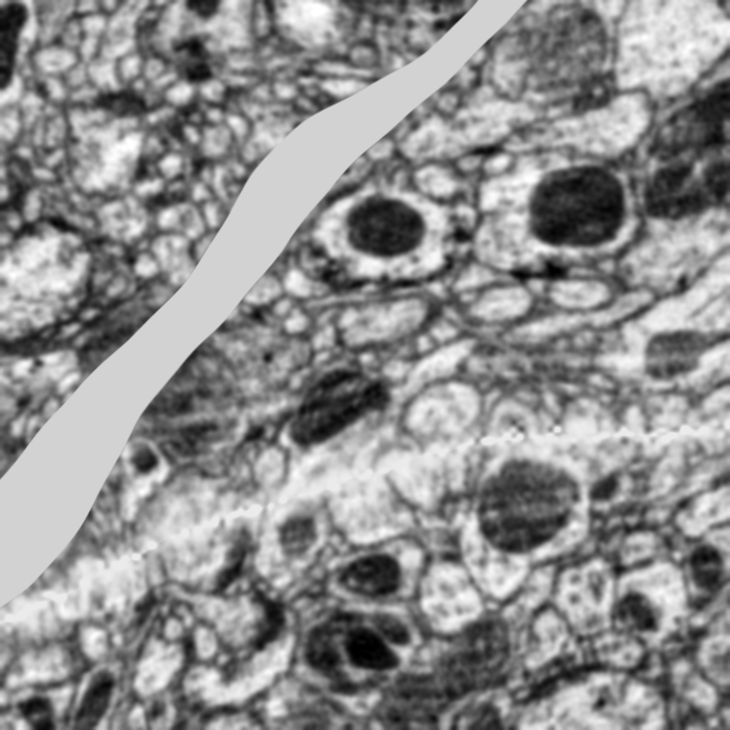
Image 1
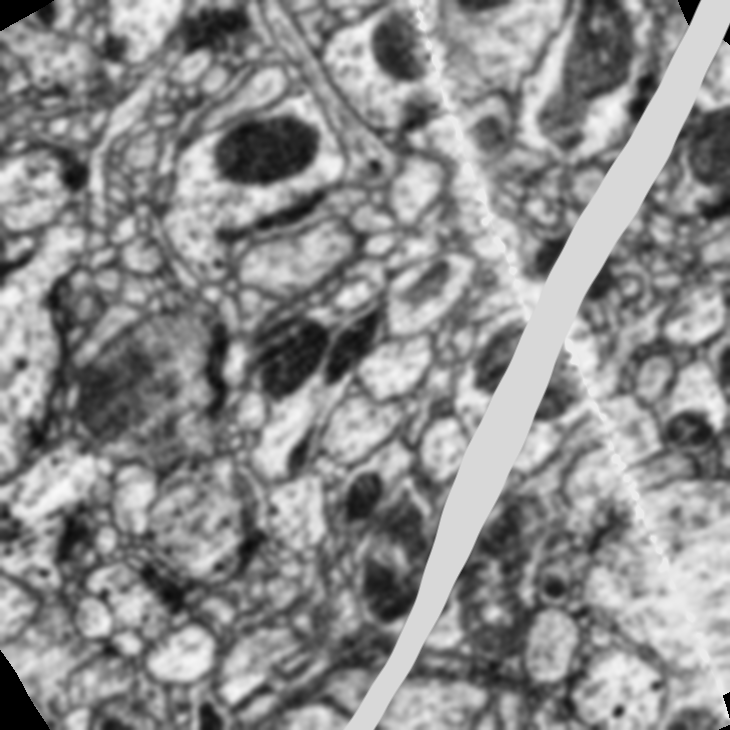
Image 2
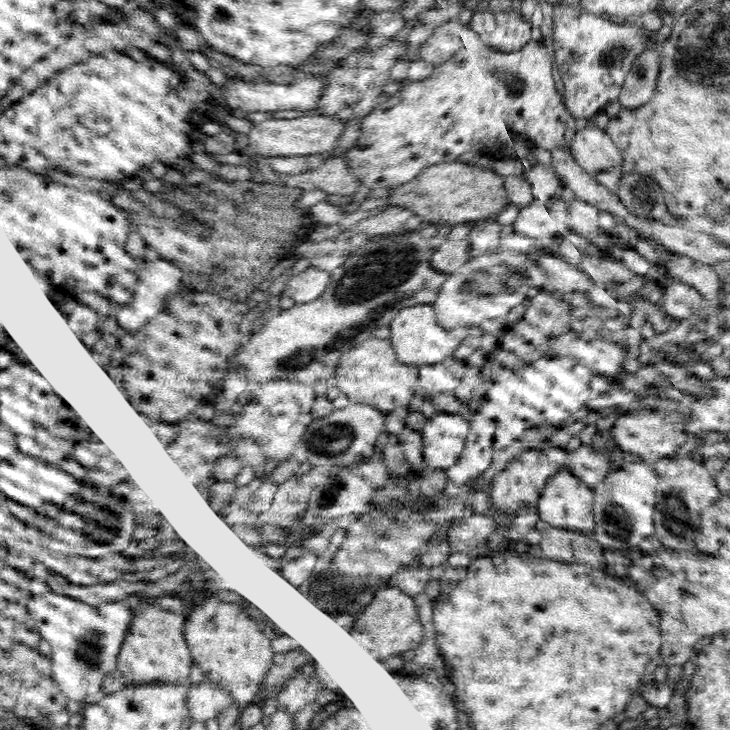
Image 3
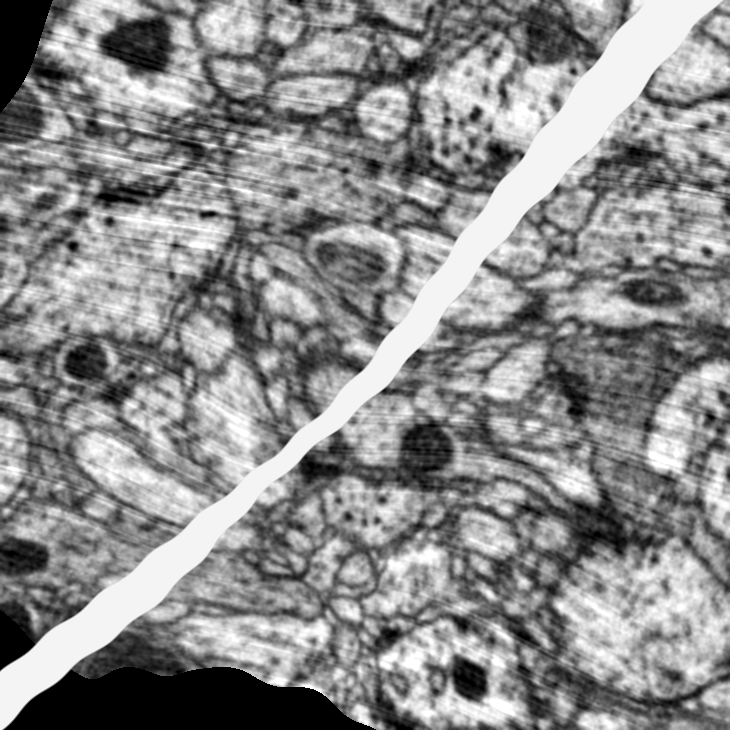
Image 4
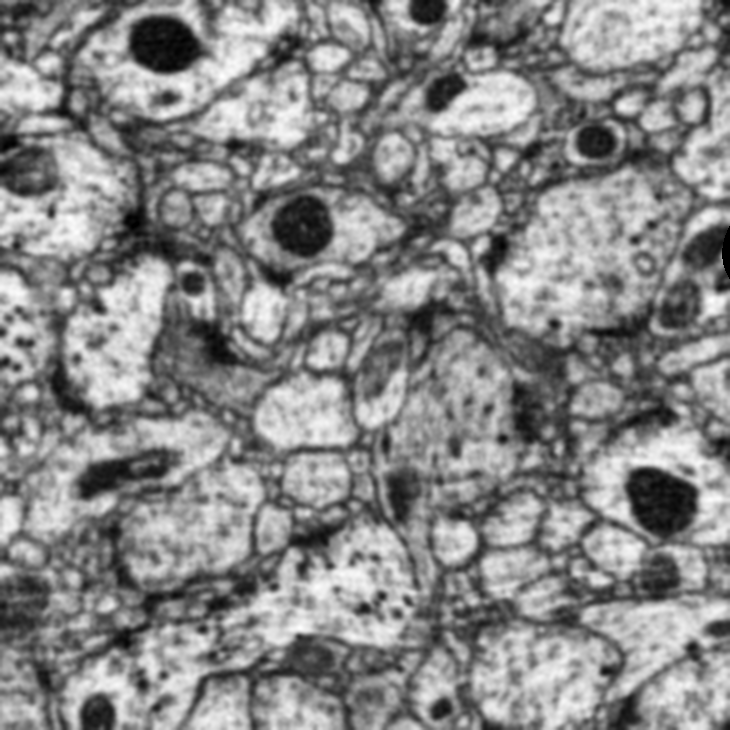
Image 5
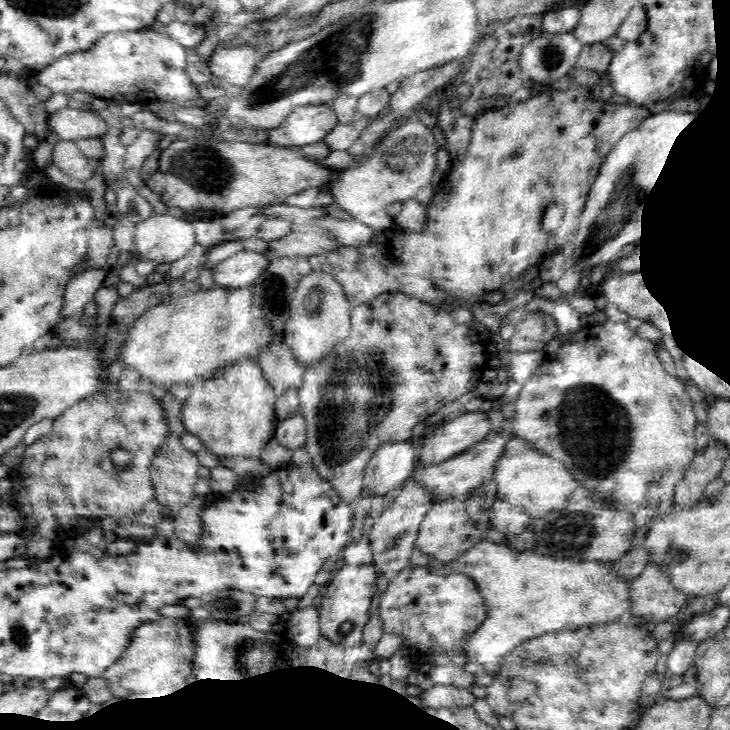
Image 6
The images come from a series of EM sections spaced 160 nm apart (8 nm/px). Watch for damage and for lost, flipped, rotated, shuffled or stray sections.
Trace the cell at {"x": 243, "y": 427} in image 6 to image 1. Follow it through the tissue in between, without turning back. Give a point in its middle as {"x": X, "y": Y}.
{"x": 367, "y": 504}

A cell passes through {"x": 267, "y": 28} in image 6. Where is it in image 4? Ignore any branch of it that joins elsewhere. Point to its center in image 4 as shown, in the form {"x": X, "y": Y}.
{"x": 357, "y": 567}

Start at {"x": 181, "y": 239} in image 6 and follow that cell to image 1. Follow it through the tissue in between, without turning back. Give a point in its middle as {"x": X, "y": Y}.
{"x": 270, "y": 468}

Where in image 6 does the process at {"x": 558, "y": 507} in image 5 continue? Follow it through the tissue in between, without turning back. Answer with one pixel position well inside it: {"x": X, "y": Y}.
{"x": 456, "y": 479}

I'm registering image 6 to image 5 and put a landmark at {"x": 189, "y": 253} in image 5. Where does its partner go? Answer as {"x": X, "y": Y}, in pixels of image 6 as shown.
{"x": 89, "y": 196}

